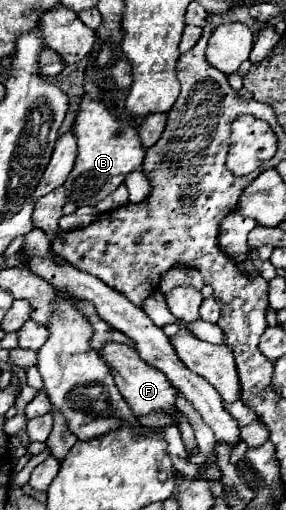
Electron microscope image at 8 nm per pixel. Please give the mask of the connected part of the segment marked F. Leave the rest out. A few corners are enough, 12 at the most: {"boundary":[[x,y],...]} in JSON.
{"boundary":[[125,344],[101,358],[137,418],[161,412],[175,422],[177,390]]}

